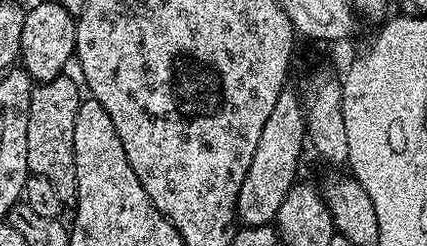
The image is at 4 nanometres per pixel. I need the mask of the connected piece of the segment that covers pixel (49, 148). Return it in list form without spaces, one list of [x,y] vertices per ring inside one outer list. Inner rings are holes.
[[[65,75],[54,80],[38,83],[31,94],[31,110],[27,112],[27,162],[29,171],[34,176],[45,176],[51,187],[57,191],[62,205],[73,206],[77,202],[77,179],[75,178],[75,114],[83,99],[82,89],[71,82]]]

